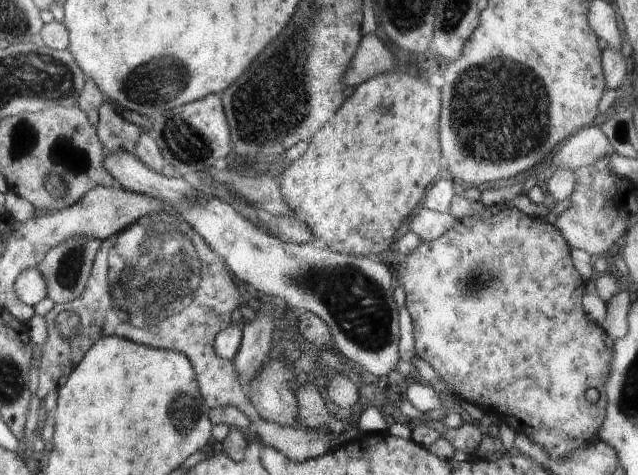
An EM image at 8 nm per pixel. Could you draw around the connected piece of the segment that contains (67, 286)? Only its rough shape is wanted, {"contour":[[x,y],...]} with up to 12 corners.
{"contour":[[70,237],[38,273],[55,304],[85,290],[101,241]]}

